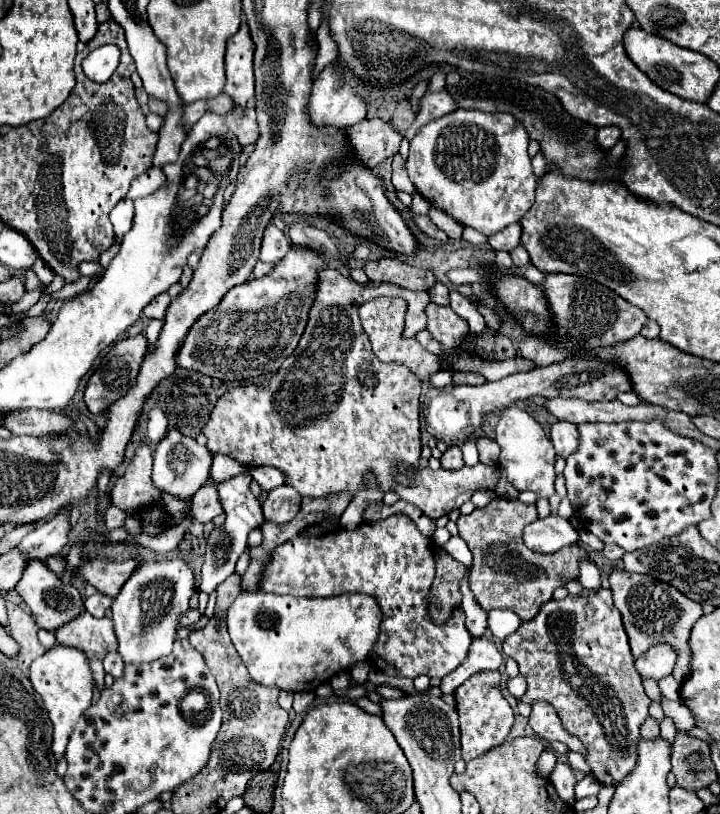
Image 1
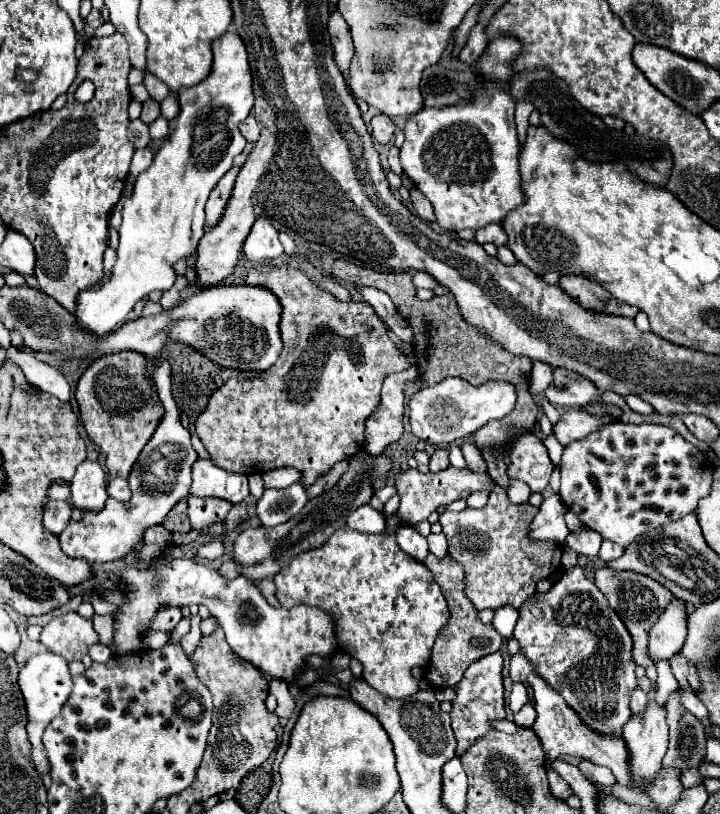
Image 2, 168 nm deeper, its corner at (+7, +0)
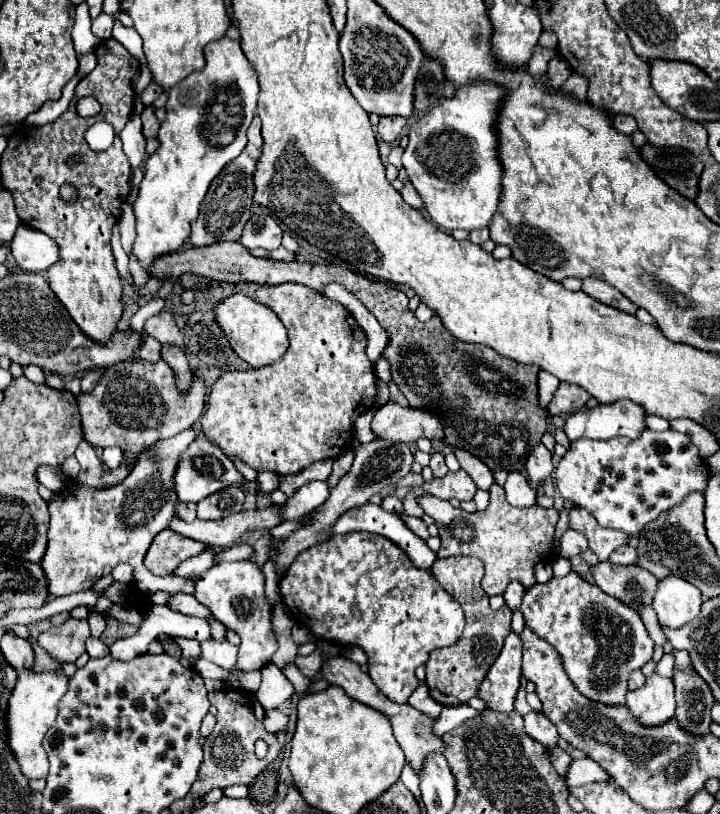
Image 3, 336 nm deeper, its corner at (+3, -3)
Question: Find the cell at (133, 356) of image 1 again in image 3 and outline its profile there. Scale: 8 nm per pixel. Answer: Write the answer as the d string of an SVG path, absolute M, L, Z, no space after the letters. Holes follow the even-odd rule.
M134 359L104 369L98 385L90 393L78 395L84 437L92 447L120 447L126 455L138 455L158 439L174 437L198 420L206 405L206 386L194 377L188 395L180 395L168 363Z

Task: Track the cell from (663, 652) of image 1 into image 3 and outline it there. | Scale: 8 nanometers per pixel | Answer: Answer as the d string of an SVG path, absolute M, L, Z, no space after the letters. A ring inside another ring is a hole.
M666 577L658 583L652 609L662 627L680 629L700 613L700 591L680 577Z

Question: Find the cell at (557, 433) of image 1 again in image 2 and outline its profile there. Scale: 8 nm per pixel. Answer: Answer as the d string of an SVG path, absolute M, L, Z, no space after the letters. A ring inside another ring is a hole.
M570 408L562 414L560 422L554 426L554 436L562 446L588 436L604 424L612 424L612 418L592 418L584 408Z

